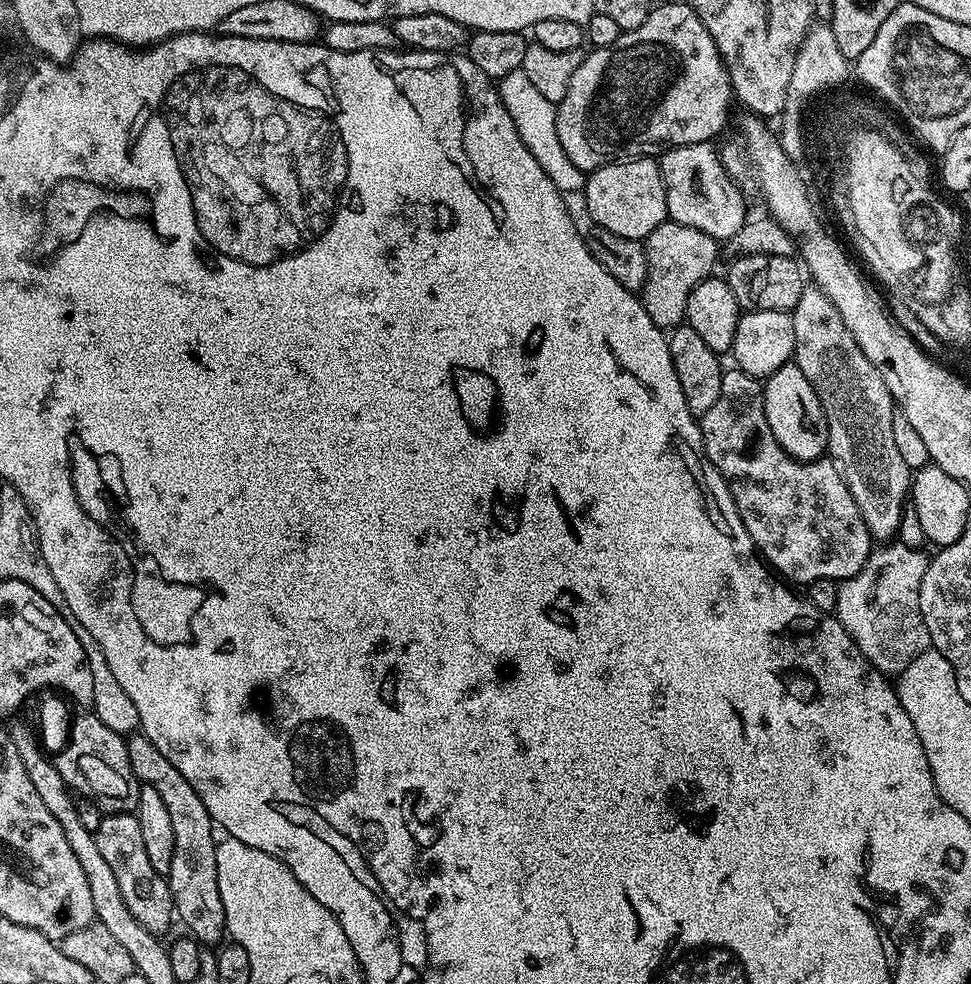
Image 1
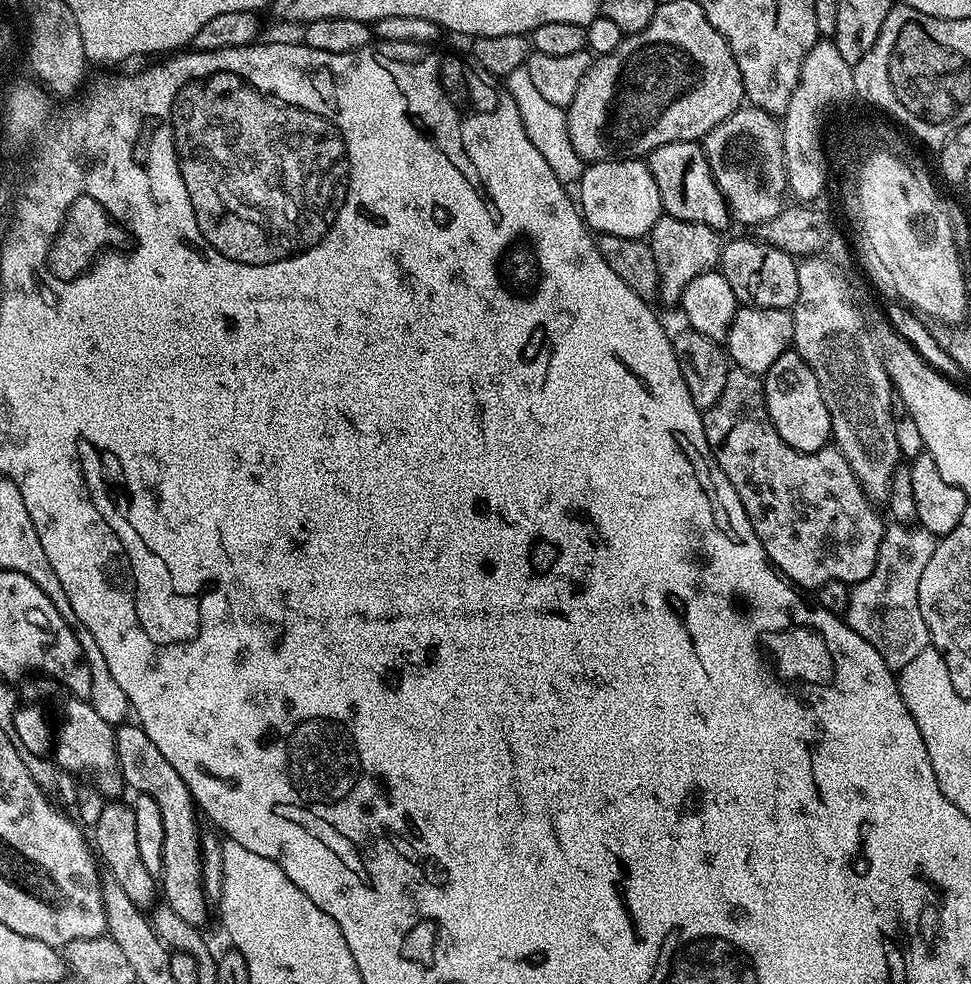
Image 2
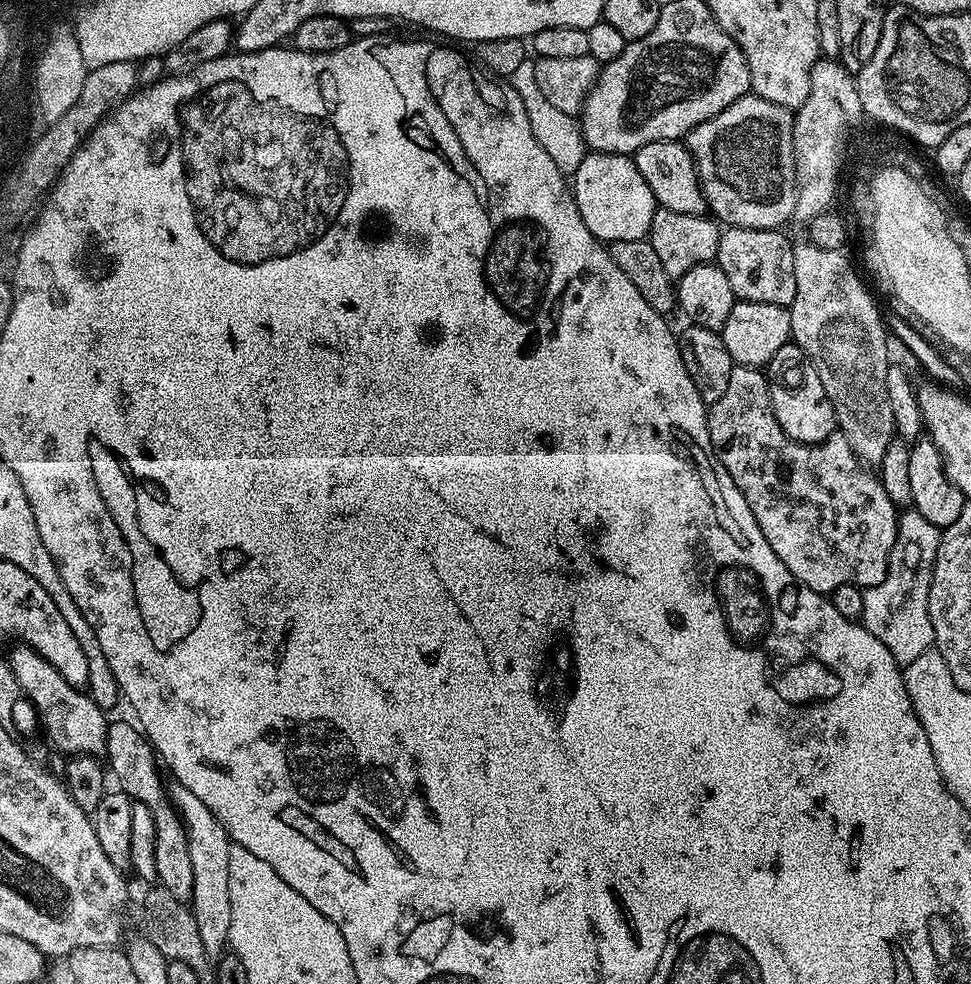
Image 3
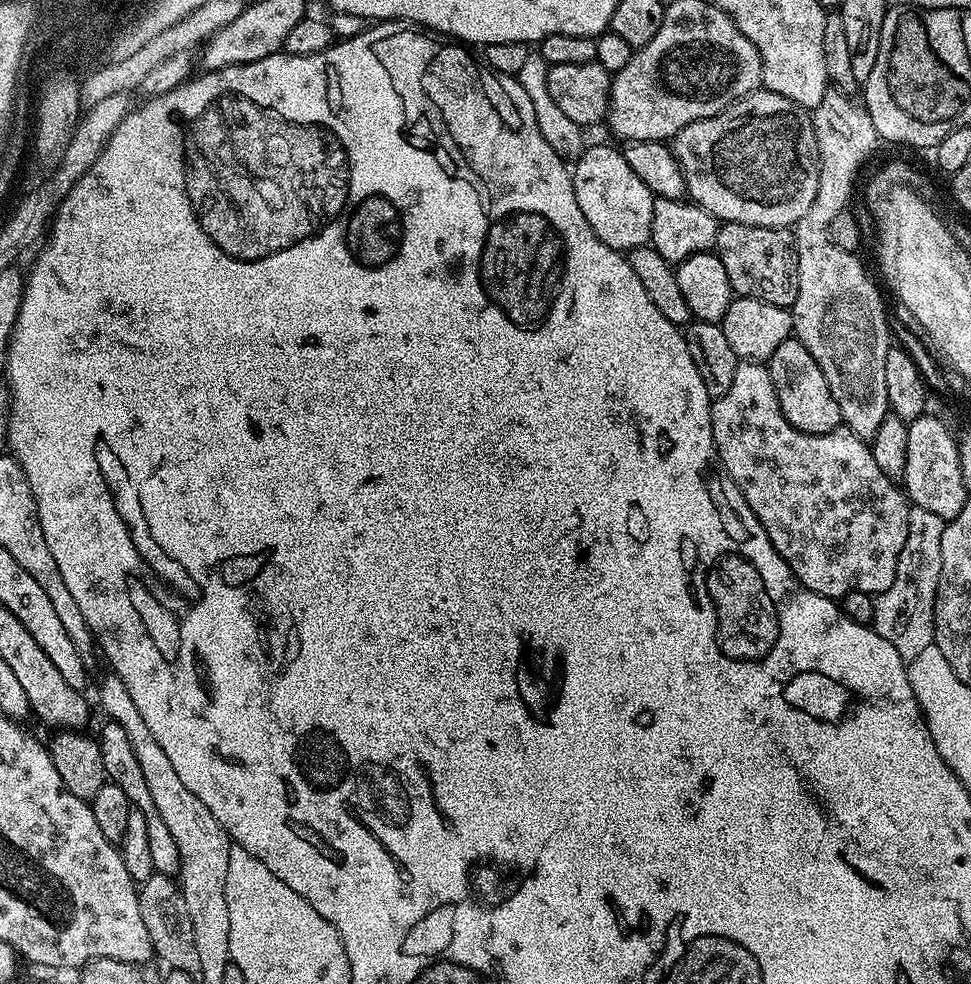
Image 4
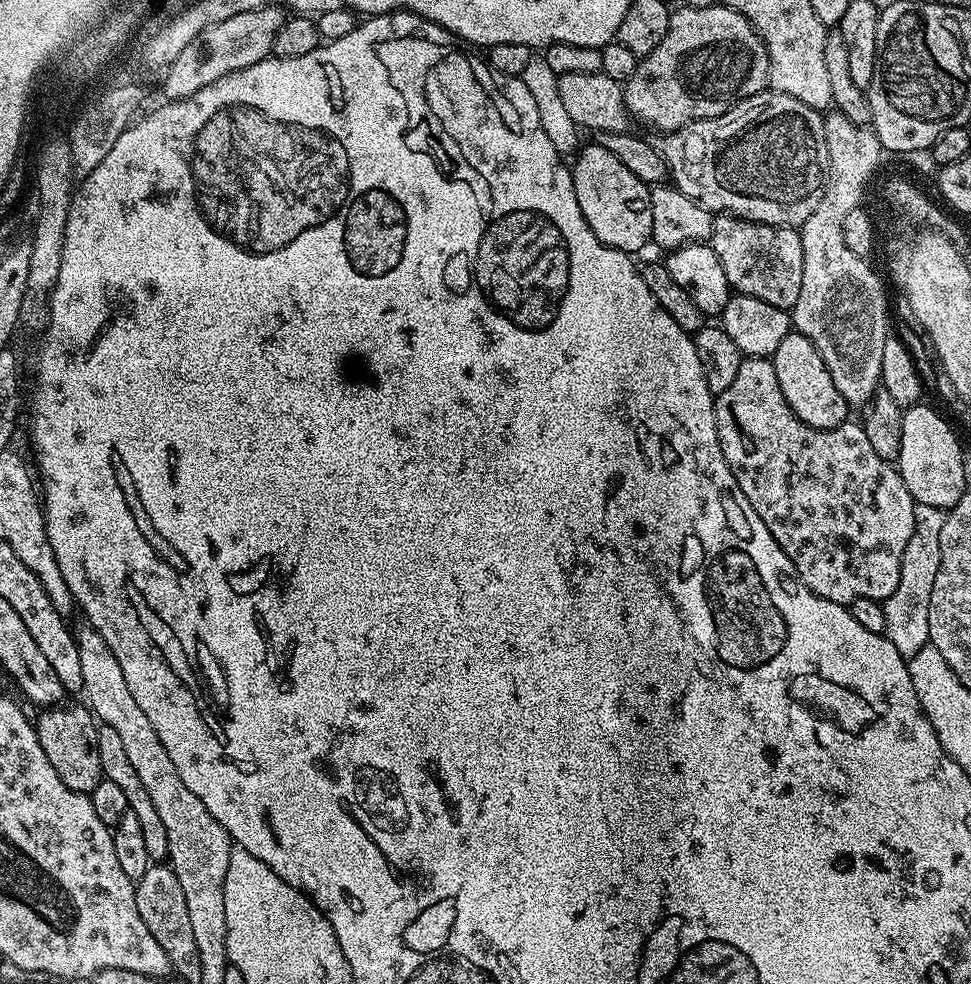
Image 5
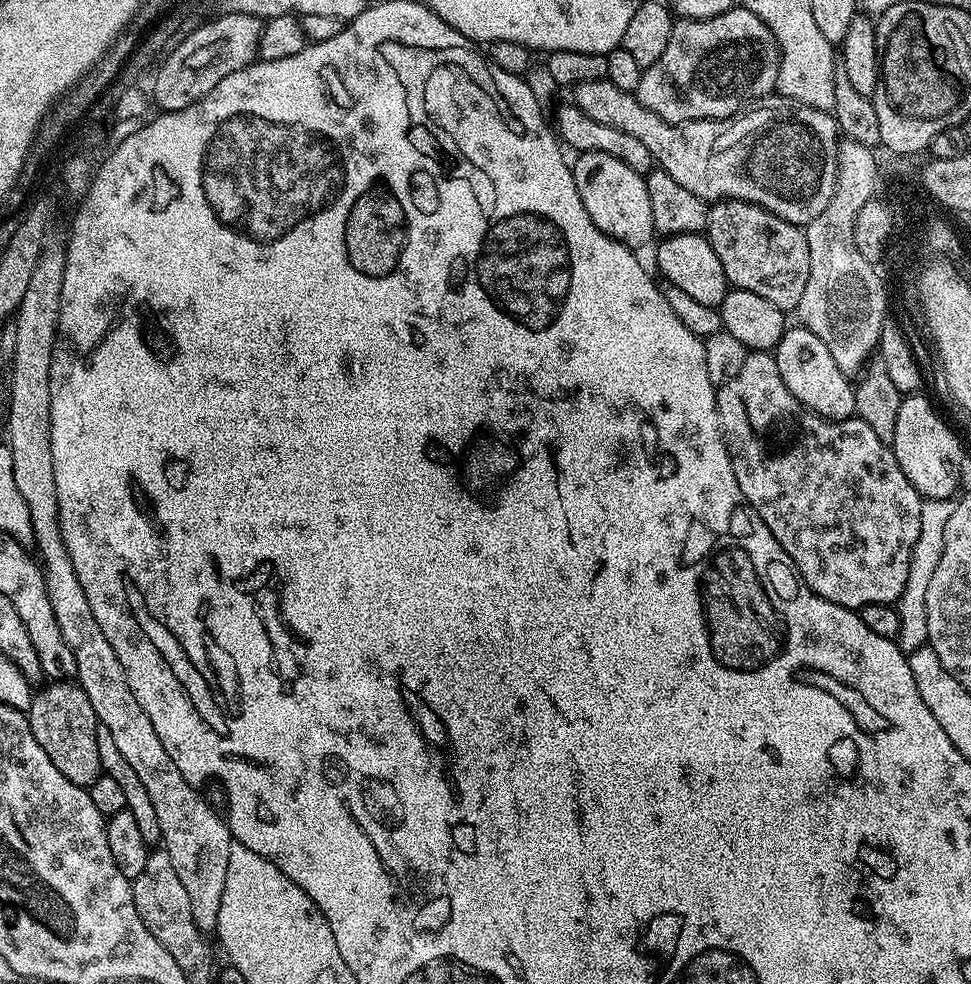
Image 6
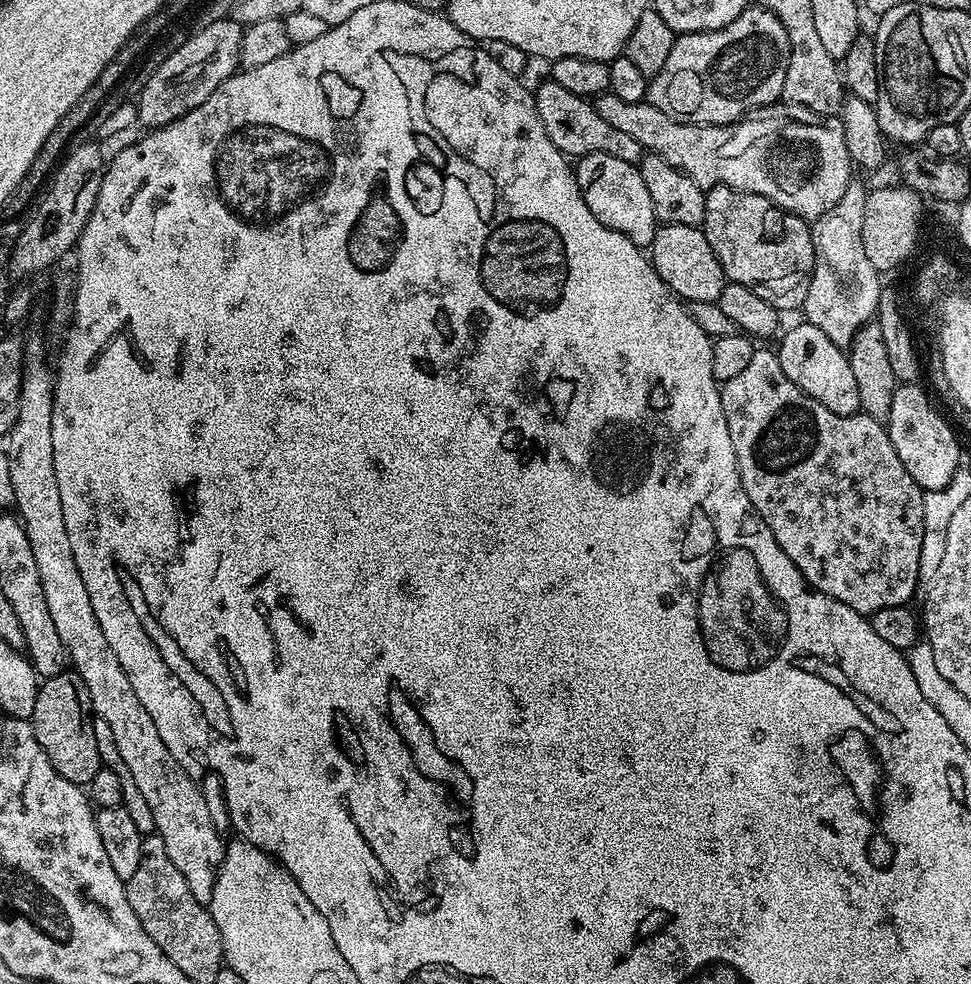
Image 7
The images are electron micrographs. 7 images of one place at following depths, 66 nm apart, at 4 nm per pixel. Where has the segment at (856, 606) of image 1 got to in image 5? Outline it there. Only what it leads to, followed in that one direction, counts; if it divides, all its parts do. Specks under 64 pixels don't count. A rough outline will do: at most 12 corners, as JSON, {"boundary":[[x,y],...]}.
{"boundary":[[917,504],[887,636],[910,657],[930,643],[930,590],[945,509]]}

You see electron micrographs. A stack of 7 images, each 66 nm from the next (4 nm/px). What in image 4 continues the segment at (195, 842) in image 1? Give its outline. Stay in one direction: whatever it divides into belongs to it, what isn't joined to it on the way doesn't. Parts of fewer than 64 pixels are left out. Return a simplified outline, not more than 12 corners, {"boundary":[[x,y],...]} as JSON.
{"boundary":[[104,722],[98,733],[104,775],[126,790],[146,818],[157,873],[175,877],[170,834],[126,730]]}

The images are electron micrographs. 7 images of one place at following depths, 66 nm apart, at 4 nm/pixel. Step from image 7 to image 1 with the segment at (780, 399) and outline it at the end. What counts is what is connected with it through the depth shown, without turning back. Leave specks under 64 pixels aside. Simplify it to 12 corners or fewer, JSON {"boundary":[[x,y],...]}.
{"boundary":[[738,367],[699,417],[757,553],[843,582],[874,551],[831,459],[795,460]]}

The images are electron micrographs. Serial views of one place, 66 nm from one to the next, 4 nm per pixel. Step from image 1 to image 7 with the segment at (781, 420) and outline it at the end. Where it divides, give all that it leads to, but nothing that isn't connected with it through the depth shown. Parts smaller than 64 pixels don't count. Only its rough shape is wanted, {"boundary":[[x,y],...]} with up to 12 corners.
{"boundary":[[799,322],[776,357],[786,378],[834,414],[861,411],[845,349]]}

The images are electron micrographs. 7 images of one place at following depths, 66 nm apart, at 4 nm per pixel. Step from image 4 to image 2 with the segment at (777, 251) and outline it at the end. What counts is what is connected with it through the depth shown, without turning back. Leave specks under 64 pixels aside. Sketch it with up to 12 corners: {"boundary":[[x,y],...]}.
{"boundary":[[763,240],[720,250],[737,305],[792,309],[797,257]]}

